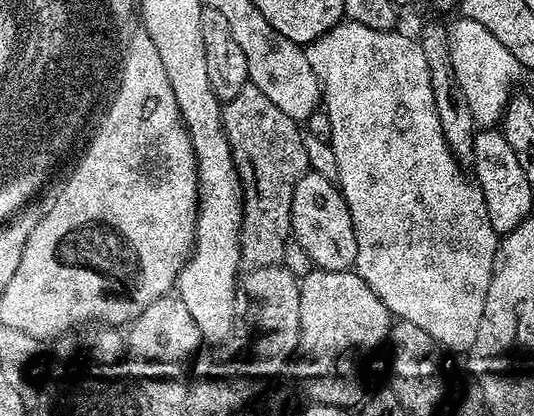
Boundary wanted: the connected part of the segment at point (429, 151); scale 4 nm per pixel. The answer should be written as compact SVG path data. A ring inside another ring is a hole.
M341 20L326 31L320 38L307 43L302 50L302 58L312 69L311 77L319 82L322 91L322 102L330 120L332 155L336 161L336 178L340 192L343 194L350 220L354 228L354 236L358 244L354 272L366 284L382 304L386 304L393 319L418 324L422 332L430 332L437 346L448 350L467 351L475 338L479 318L482 316L483 302L488 295L492 279L492 265L498 245L498 235L490 228L490 216L486 212L486 200L480 187L475 185L471 177L463 174L461 163L450 152L446 144L446 136L442 136L442 124L438 124L438 108L434 104L434 88L430 88L430 72L426 68L426 56L422 52L419 41L415 37L407 38L396 30L375 30L366 28L366 24L358 24Z

